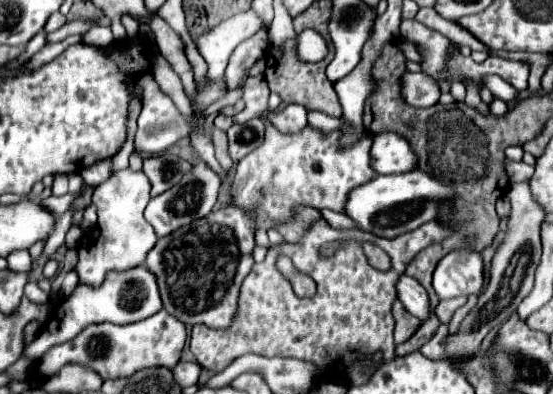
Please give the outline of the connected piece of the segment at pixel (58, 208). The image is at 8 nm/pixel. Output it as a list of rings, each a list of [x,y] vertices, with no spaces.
[[[81,187],[77,193],[67,193],[67,195],[63,195],[63,197],[49,197],[49,199],[45,199],[45,201],[41,201],[41,205],[43,207],[47,207],[47,209],[51,209],[53,211],[53,215],[63,215],[71,205],[73,205],[73,201],[81,195],[85,191],[85,187]]]

